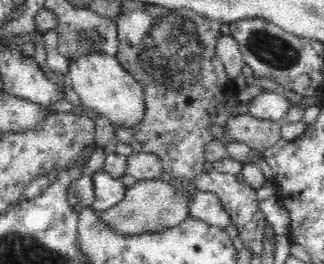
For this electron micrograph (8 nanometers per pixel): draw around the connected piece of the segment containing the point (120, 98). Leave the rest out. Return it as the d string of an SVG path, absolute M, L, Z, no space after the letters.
M91 50L86 57L71 63L71 82L73 90L81 98L85 109L95 109L99 116L109 119L114 128L141 127L148 116L145 92L139 83L119 64L111 53Z

